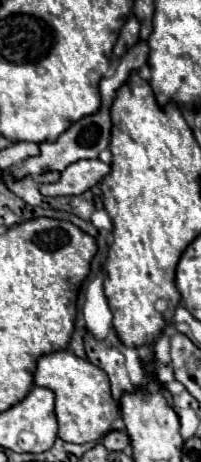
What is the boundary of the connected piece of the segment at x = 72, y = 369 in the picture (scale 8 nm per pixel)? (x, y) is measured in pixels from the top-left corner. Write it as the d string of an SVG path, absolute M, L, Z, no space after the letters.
M59 350L45 354L37 360L33 374L37 386L45 386L55 394L55 414L59 420L59 438L75 444L97 442L107 434L113 422L119 418L119 406L111 396L107 374L93 366L89 360L77 358L70 350Z

